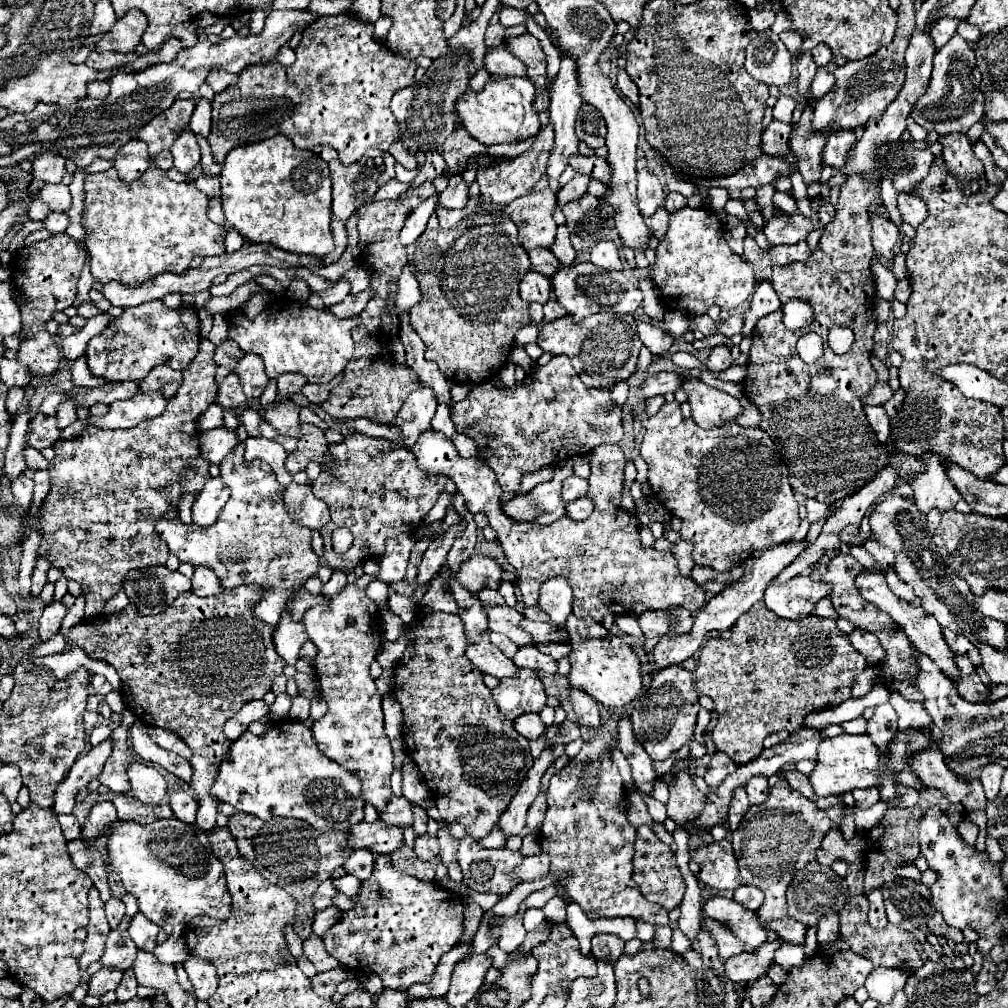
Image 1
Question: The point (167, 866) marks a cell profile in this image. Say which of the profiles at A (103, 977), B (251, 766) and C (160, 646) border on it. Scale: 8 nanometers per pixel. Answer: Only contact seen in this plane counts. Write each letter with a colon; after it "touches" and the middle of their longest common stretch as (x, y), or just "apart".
A: apart
B: apart
C: touches (200, 828)

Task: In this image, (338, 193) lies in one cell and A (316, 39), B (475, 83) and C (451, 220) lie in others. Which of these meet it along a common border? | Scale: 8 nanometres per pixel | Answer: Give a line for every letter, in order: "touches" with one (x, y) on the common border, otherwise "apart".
A: touches (347, 165)
B: apart
C: apart

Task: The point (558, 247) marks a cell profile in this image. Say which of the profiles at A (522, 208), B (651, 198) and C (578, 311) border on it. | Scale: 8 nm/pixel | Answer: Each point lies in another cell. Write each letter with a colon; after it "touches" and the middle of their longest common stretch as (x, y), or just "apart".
A: touches (554, 237)
B: apart
C: touches (569, 265)

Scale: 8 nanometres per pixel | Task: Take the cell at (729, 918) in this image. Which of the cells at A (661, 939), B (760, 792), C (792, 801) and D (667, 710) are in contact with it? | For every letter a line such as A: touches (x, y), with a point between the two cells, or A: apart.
A: apart
B: apart
C: touches (758, 919)
D: apart

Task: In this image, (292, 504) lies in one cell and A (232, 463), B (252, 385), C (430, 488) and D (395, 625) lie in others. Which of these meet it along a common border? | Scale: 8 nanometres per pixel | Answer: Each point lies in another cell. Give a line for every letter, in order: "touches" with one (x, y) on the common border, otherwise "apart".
A: touches (289, 516)
B: apart
C: touches (324, 503)
D: apart

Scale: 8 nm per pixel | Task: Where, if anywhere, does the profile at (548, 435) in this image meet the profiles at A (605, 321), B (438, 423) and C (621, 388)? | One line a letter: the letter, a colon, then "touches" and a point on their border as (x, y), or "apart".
A: touches (579, 374)
B: touches (452, 421)
C: touches (613, 399)

